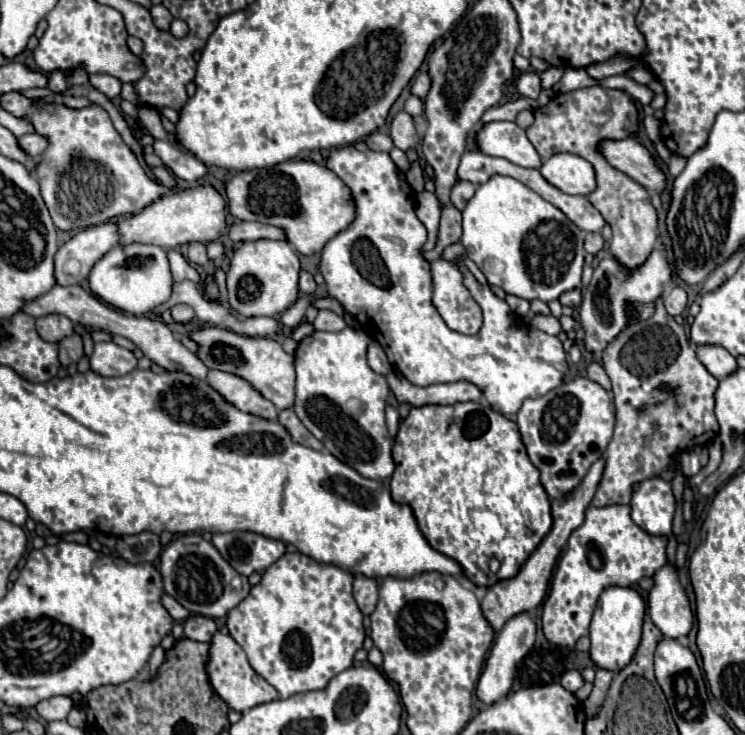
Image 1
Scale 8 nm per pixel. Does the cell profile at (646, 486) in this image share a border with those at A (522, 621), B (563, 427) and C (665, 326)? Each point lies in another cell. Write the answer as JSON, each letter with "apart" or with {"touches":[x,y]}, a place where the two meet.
{"A":"apart","B":"apart","C":{"touches":[648,478]}}

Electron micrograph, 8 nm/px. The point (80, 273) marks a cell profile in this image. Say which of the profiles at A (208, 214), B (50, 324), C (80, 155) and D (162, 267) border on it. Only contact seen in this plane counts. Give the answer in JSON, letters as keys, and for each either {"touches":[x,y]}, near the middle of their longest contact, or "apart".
{"A":{"touches":[117,233]},"B":"apart","C":{"touches":[93,225]},"D":{"touches":[99,260]}}

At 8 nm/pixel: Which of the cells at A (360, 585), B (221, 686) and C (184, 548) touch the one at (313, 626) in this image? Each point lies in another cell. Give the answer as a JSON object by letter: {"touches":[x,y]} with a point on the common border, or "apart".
{"A":{"touches":[355,599]},"B":{"touches":[251,665]},"C":{"touches":[237,605]}}

